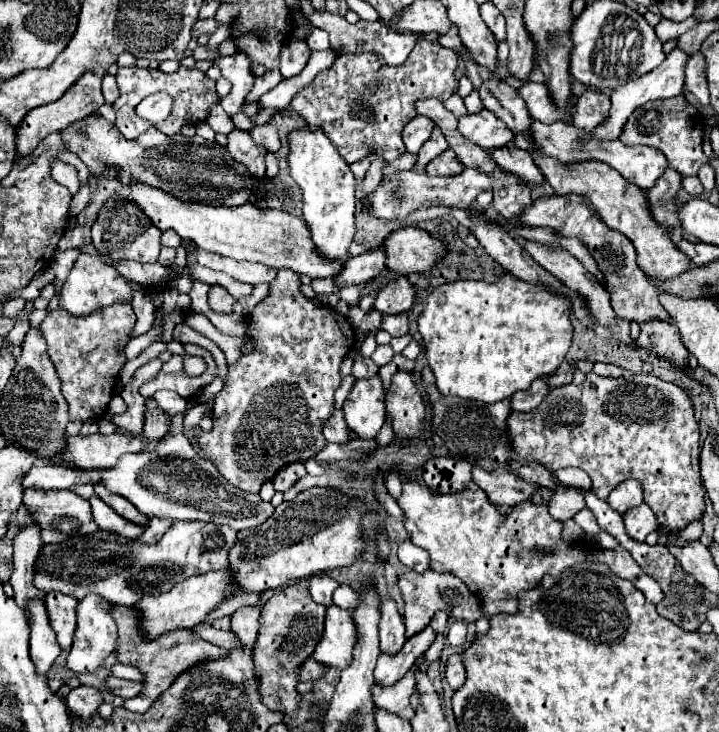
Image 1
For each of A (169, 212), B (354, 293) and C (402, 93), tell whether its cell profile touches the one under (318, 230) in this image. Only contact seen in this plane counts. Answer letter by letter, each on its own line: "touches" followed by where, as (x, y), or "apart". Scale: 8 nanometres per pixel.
A: touches (315, 243)
B: apart
C: touches (331, 143)

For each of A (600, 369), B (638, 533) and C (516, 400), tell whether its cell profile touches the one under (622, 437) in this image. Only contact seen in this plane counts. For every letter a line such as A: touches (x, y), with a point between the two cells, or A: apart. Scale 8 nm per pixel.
A: touches (605, 376)
B: touches (653, 513)
C: touches (534, 408)

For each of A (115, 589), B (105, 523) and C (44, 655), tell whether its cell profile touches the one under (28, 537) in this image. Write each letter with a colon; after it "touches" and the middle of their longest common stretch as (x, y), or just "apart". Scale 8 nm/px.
A: touches (32, 573)
B: apart
C: touches (33, 598)

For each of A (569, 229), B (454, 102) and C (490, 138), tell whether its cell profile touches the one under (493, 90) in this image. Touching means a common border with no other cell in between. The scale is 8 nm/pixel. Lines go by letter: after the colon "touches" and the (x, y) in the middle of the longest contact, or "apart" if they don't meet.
A: apart
B: apart
C: touches (500, 119)

